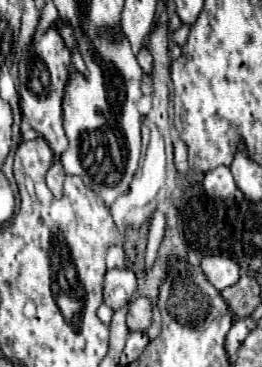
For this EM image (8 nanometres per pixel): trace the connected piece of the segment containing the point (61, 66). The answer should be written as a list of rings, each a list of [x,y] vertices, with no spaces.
[[[50,28],[38,42],[32,42],[24,48],[20,58],[20,106],[22,116],[28,118],[30,126],[48,140],[54,152],[64,152],[68,148],[68,140],[62,128],[62,100],[64,86],[68,82],[68,66],[72,54],[62,44],[62,38],[54,28]]]

